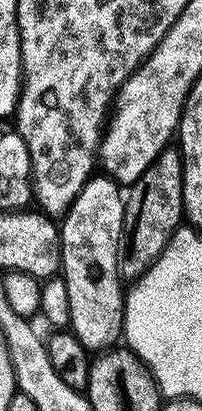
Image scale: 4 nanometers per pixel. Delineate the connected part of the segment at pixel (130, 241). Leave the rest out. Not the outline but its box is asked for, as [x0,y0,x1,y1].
[119,148,185,282]

